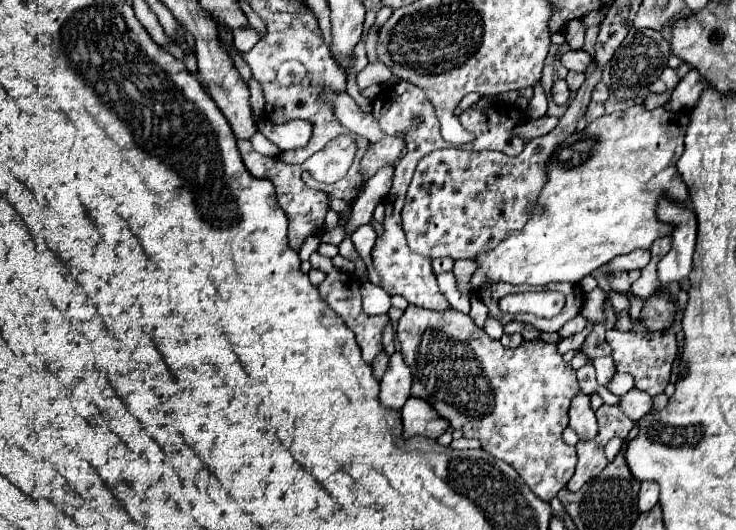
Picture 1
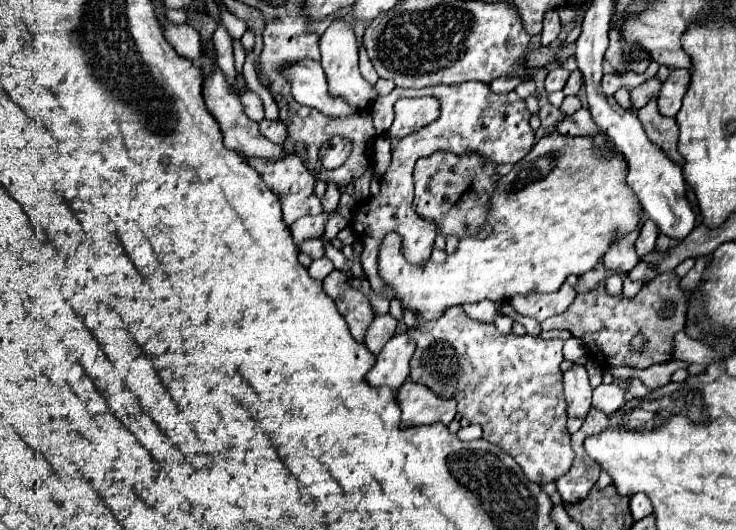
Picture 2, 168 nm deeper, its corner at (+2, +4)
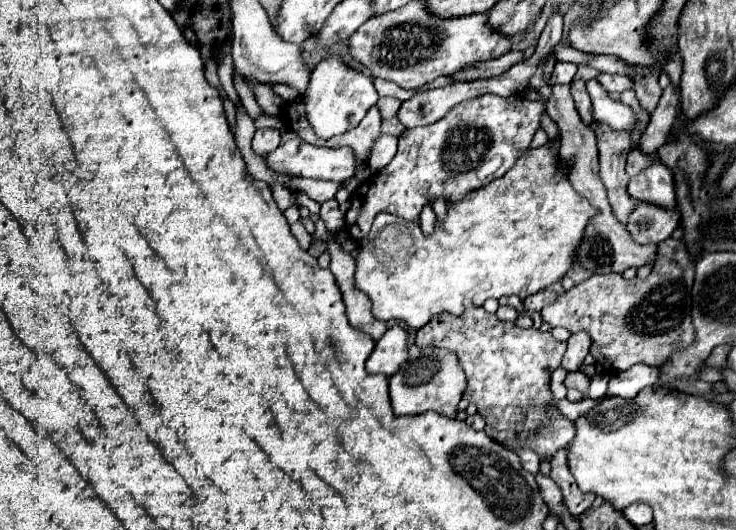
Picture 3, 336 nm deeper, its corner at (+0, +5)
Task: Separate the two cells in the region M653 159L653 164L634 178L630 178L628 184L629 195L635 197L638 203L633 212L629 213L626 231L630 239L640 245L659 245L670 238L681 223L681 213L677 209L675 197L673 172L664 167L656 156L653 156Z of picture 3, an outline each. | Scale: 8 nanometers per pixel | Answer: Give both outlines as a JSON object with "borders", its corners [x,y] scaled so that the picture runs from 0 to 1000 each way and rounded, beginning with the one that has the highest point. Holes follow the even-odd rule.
{"borders":[[[[891,294],[887,300],[885,313],[856,336],[855,368],[906,394],[918,394],[914,325],[902,315]]],[[[865,375],[865,381],[851,417],[851,436],[861,458],[895,462],[924,426],[923,394],[906,394],[878,377]]]]}

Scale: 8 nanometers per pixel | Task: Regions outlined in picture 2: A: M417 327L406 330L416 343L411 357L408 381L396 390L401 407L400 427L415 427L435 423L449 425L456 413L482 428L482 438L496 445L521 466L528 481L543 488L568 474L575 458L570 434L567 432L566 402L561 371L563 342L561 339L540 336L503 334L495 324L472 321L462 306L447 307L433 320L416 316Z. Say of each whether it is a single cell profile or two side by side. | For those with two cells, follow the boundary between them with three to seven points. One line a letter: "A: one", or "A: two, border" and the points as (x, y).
A: two, border (408, 381), (422, 384), (436, 396), (443, 399), (452, 399), (455, 402), (456, 412)

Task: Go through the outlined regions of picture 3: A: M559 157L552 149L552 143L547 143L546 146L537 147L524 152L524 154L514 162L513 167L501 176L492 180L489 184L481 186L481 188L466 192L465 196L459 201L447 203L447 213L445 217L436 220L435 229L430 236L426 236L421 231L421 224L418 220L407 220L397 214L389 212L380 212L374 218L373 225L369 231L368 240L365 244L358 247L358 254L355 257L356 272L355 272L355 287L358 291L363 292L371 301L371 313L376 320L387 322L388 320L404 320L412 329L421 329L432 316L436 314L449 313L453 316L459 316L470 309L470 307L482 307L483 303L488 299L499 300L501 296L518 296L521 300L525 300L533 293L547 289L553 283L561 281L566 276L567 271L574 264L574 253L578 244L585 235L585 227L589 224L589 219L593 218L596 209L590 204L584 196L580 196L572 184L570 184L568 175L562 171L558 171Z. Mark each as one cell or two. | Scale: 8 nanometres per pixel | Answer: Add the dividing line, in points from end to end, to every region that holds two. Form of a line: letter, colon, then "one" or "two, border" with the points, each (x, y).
A: one

